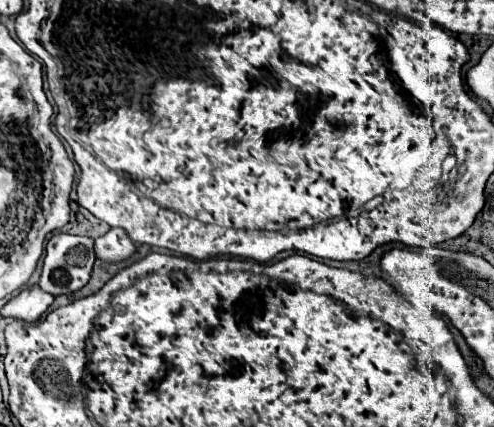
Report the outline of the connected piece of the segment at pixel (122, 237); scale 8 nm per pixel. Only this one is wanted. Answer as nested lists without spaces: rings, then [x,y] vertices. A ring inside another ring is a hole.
[[[111,229],[103,237],[95,239],[95,257],[105,263],[127,261],[135,251],[135,241],[131,241],[123,229]]]

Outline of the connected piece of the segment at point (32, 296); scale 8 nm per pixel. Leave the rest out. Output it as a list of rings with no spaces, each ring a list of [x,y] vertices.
[[[37,285],[31,289],[23,289],[17,297],[9,299],[3,309],[1,315],[3,317],[13,317],[13,319],[21,319],[27,323],[35,323],[39,321],[39,317],[49,309],[49,305],[53,303],[53,297],[49,293],[43,293]]]

